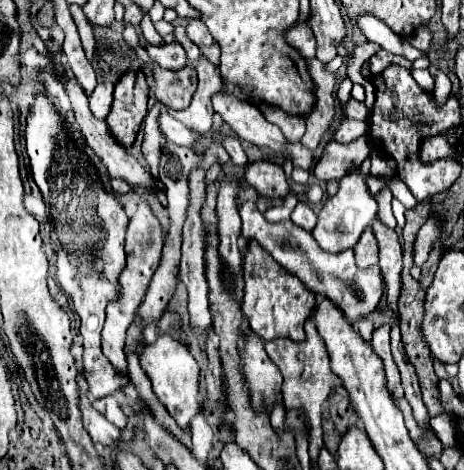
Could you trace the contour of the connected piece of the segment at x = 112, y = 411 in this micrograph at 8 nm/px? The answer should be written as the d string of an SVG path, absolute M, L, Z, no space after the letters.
M111 395L111 397L103 397L103 399L95 399L93 401L93 407L99 411L99 413L103 413L117 429L125 429L125 425L127 425L127 417L125 417L125 413L121 411L121 405L117 403L117 399Z

